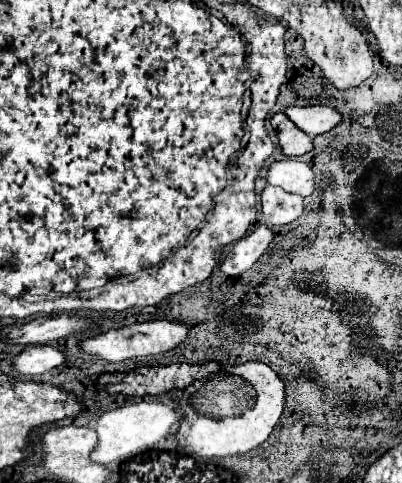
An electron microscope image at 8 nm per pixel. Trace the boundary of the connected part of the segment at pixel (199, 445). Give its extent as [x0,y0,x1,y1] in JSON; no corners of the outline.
[176,361,286,457]

